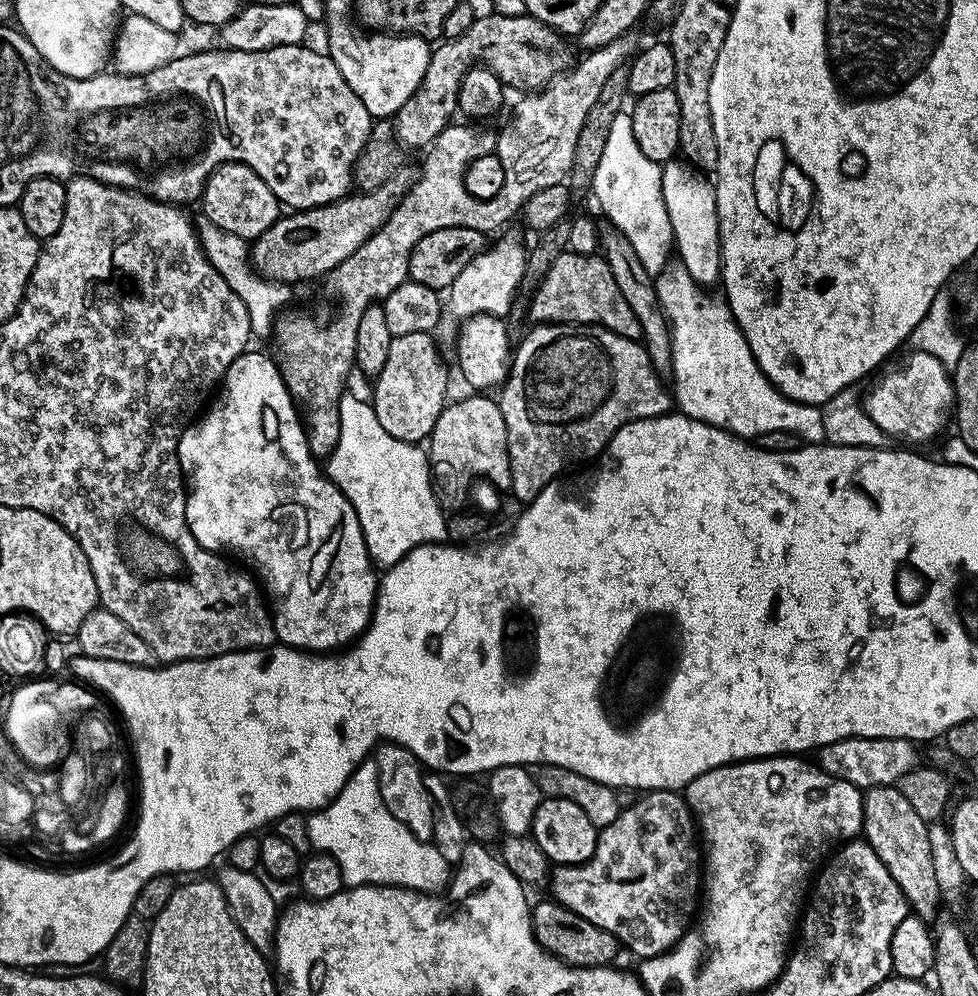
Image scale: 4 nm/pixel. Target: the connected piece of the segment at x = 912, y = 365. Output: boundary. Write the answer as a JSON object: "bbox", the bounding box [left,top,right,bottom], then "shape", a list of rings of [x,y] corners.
{"bbox":[862,351,954,446],"shape":[[[913,351],[912,356],[904,360],[897,368],[892,368],[865,396],[862,396],[864,413],[878,426],[878,430],[884,432],[885,437],[896,440],[909,440],[909,445],[920,446],[927,440],[932,440],[944,428],[944,423],[949,423],[950,413],[954,408],[952,394],[952,378],[949,369],[938,358],[934,358],[925,352]]]}

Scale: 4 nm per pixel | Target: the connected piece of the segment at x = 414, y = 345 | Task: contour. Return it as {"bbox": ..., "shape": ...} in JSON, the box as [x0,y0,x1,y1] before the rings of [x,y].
{"bbox":[370,332,449,444],"shape":[[[432,332],[392,338],[386,366],[382,366],[382,374],[374,377],[376,389],[370,395],[372,409],[378,414],[378,422],[382,422],[382,430],[386,430],[386,434],[408,444],[424,442],[431,437],[440,412],[449,399],[448,372],[444,369],[439,350]]]}

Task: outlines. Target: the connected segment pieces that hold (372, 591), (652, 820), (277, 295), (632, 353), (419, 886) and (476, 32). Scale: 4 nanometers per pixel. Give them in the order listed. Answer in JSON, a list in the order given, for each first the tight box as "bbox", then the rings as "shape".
[{"bbox":[178,350,378,654],"shape":[[[245,350],[228,367],[228,373],[225,374],[222,381],[222,391],[207,405],[207,408],[209,408],[208,413],[206,413],[207,408],[203,413],[203,416],[205,415],[204,420],[197,419],[180,433],[178,458],[180,460],[180,471],[186,477],[186,495],[188,497],[186,522],[190,526],[190,534],[194,534],[196,541],[206,550],[220,554],[225,551],[223,548],[229,548],[234,555],[241,556],[244,560],[252,560],[253,569],[251,568],[251,571],[258,577],[259,583],[270,601],[272,631],[275,639],[281,645],[306,652],[328,654],[333,650],[343,649],[345,646],[359,640],[360,635],[371,624],[372,608],[376,604],[378,591],[378,572],[368,556],[362,526],[358,522],[358,514],[354,514],[354,506],[345,498],[342,490],[338,490],[338,486],[328,479],[327,475],[322,471],[321,465],[320,468],[316,465],[319,463],[308,445],[308,433],[302,423],[301,413],[294,403],[294,396],[288,392],[287,386],[284,385],[284,378],[277,361],[273,357],[271,360],[270,357],[263,356],[260,352],[252,351]]]},{"bbox":[550,790,702,958],"shape":[[[652,790],[647,794],[641,795],[634,806],[620,809],[618,818],[614,818],[614,822],[610,822],[610,826],[599,829],[596,838],[596,849],[591,858],[584,864],[565,864],[553,867],[550,872],[551,884],[551,899],[561,904],[564,908],[568,908],[574,914],[586,918],[586,922],[594,922],[594,926],[602,926],[602,930],[614,934],[614,938],[619,940],[627,951],[629,948],[636,955],[636,958],[661,956],[664,952],[670,952],[693,923],[694,913],[697,911],[698,901],[702,896],[702,848],[698,843],[698,828],[694,823],[692,811],[688,808],[683,795],[676,790]]]},{"bbox":[195,218,289,337],"shape":[[[203,218],[197,219],[195,226],[206,258],[218,270],[218,274],[222,274],[222,278],[226,278],[230,290],[234,290],[234,294],[238,294],[238,298],[242,298],[242,302],[248,307],[253,333],[257,337],[264,336],[267,332],[269,335],[273,331],[274,321],[281,311],[279,308],[288,300],[289,285],[261,276],[250,263],[249,241],[243,240],[238,234],[230,234],[226,230],[214,226],[214,222]]]},{"bbox":[498,324,674,506],"shape":[[[536,324],[533,332],[515,345],[508,379],[498,392],[510,458],[510,492],[527,506],[547,484],[579,460],[595,461],[610,438],[632,420],[665,415],[674,400],[665,381],[656,373],[640,340],[622,338],[598,324]]]},{"bbox":[308,758,450,894],"shape":[[[369,758],[361,762],[352,776],[342,786],[342,790],[324,808],[318,808],[308,816],[310,842],[317,853],[332,855],[341,866],[345,885],[387,884],[389,888],[408,888],[411,892],[436,894],[447,889],[450,883],[450,866],[442,854],[431,844],[419,840],[382,802],[382,794],[378,786],[378,770],[375,759]]]},{"bbox":[395,15,574,150],"shape":[[[477,15],[475,22],[470,26],[470,30],[466,30],[466,34],[462,34],[456,40],[437,43],[432,48],[432,57],[426,66],[424,81],[418,86],[418,90],[414,90],[414,94],[410,94],[410,98],[406,98],[406,102],[402,102],[402,106],[395,114],[395,139],[408,150],[411,150],[411,148],[424,150],[435,142],[444,128],[453,123],[454,117],[452,115],[457,115],[456,99],[460,89],[460,79],[467,74],[469,68],[473,67],[474,62],[479,62],[489,68],[498,77],[500,83],[509,89],[539,90],[546,87],[556,79],[558,74],[563,74],[573,67],[574,59],[572,60],[570,53],[564,52],[564,44],[566,44],[565,37],[555,32],[550,26],[538,22],[530,15]]]}]

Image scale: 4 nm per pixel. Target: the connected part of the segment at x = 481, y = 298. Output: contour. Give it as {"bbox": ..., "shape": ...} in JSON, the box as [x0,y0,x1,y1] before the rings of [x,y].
{"bbox":[438,236,526,345],"shape":[[[512,236],[502,237],[491,248],[492,245],[487,250],[479,252],[468,263],[466,270],[462,270],[462,274],[458,274],[458,278],[454,278],[452,285],[447,288],[438,325],[438,340],[441,345],[451,345],[455,341],[458,322],[466,321],[478,314],[504,318],[511,310],[512,299],[516,296],[516,287],[518,289],[521,287],[524,278],[526,248],[523,248]]]}

